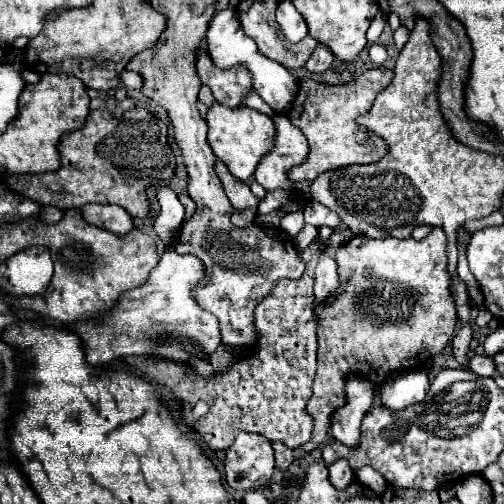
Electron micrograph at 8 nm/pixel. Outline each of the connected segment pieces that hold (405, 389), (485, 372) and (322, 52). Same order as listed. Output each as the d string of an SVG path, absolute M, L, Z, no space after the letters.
M412 370L394 376L390 374L380 384L380 398L388 410L402 410L406 406L422 402L428 388L430 382L424 370Z
M476 354L472 360L470 360L470 366L468 366L472 372L480 374L480 376L494 376L496 374L496 366L492 362L490 356L486 354Z
M318 44L318 48L312 52L312 56L310 56L310 60L304 64L304 68L308 68L312 74L322 74L322 72L326 72L326 70L330 68L332 60L334 60L332 52L330 52L326 46L320 46L320 44Z

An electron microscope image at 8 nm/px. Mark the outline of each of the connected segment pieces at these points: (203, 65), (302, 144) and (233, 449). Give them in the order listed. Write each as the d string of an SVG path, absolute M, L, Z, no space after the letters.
M196 50L196 74L212 90L216 102L228 108L244 106L244 98L254 90L252 74L244 66L220 69L212 64L206 50Z
M276 114L274 124L276 124L274 148L264 160L260 160L260 166L256 168L254 178L268 192L286 190L290 194L298 194L298 188L288 178L288 170L304 162L310 150L308 142L304 134L296 126L292 126L288 116Z
M242 432L228 448L226 482L234 490L258 490L274 474L272 444L260 434Z

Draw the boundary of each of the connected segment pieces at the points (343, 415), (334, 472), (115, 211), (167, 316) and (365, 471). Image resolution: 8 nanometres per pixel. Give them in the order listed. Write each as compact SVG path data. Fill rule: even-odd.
M350 374L346 378L344 390L346 390L344 392L346 404L334 410L330 430L338 442L342 442L346 446L358 446L360 424L362 424L362 418L366 416L366 410L374 404L376 388L366 378Z
M344 458L336 460L332 466L328 466L328 470L330 470L330 482L338 490L344 490L354 480L354 472L352 472L352 468L348 466L348 462Z
M88 204L82 208L82 214L86 218L86 222L110 230L114 234L128 234L134 228L134 220L132 216L120 208L120 206L102 206L102 204Z
M166 250L148 282L140 288L124 292L110 316L104 316L102 320L82 320L68 328L80 334L80 338L84 340L88 362L92 362L94 366L110 364L120 356L148 354L148 348L154 346L148 338L166 334L188 338L186 342L190 342L190 346L200 344L204 350L214 352L220 344L218 320L214 318L214 314L200 308L192 294L204 274L204 264L196 256L180 256L176 250Z
M364 466L360 470L356 470L356 480L362 482L364 486L368 486L370 490L374 490L376 494L382 494L386 490L386 480L380 472L376 472L374 468L370 466Z

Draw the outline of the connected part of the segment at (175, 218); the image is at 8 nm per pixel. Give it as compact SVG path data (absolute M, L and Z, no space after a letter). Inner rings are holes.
M170 186L156 188L158 202L160 202L160 214L154 220L154 234L162 240L164 246L174 246L178 240L178 232L184 220L184 206L180 204L176 192Z

